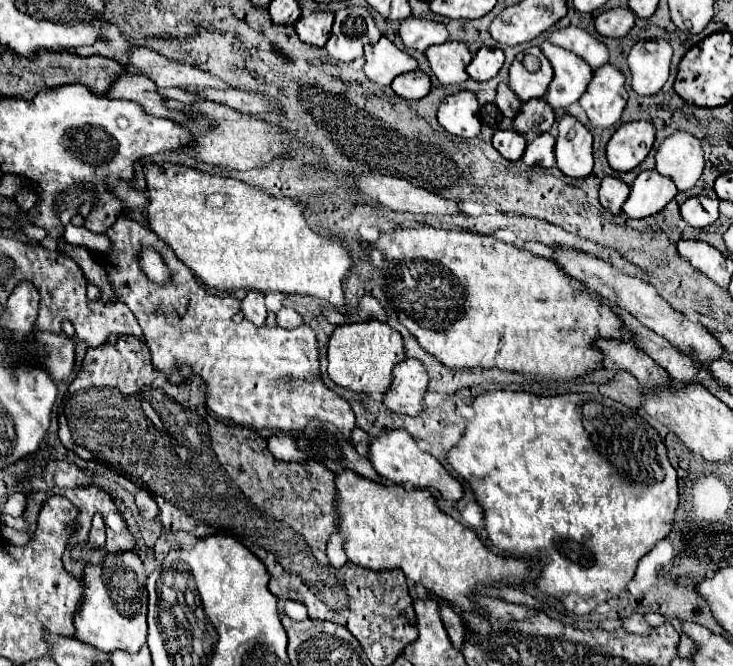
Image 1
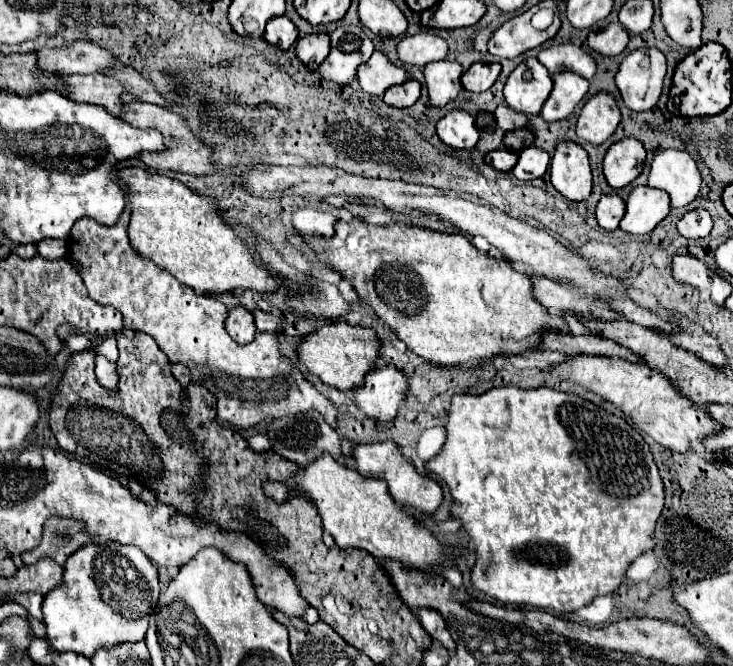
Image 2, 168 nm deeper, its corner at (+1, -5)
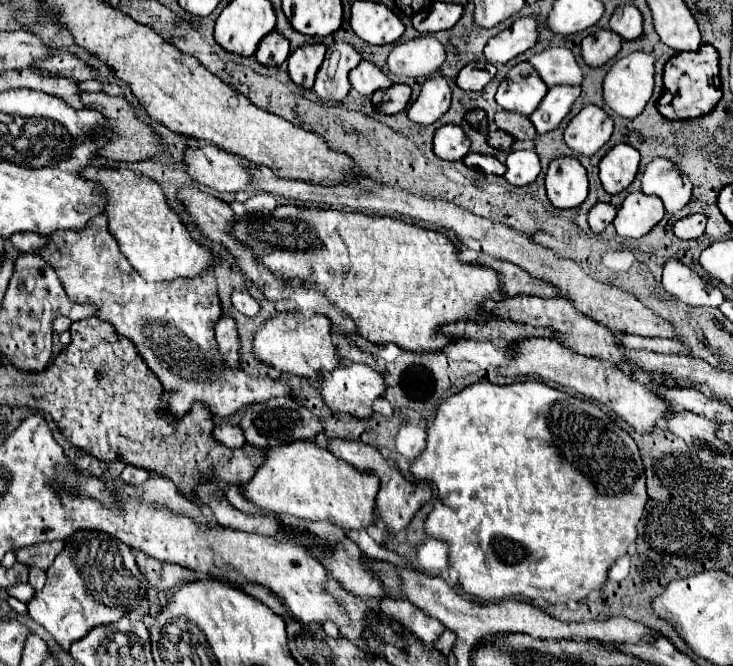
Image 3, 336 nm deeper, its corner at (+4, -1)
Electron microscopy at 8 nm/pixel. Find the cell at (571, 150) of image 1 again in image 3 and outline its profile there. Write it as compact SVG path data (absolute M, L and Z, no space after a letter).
M559 156L549 164L545 176L547 198L557 208L573 208L585 202L589 180L583 164L575 156Z

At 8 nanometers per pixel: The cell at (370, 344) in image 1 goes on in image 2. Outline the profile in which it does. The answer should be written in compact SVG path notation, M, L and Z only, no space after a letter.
M332 322L300 338L296 342L296 354L298 360L324 384L338 390L352 390L354 386L360 386L364 374L374 366L380 354L380 340L370 328L350 326L346 322Z

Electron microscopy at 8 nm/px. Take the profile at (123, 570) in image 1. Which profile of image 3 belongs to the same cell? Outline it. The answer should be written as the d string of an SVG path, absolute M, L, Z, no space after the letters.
M77 532L65 542L65 550L57 554L49 566L43 590L35 592L27 608L29 616L41 624L63 650L69 650L69 646L93 630L93 626L119 622L125 616L133 618L133 622L145 620L149 616L147 586L133 548L115 542L109 534Z

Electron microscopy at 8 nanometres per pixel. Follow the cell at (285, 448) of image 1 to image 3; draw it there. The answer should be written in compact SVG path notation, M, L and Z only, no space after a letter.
M231 424L215 426L213 436L215 436L221 444L225 444L227 448L241 448L241 446L245 444L245 438L243 438L239 426L231 426Z

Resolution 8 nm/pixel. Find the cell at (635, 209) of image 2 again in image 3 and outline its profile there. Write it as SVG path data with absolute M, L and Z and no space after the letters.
M631 192L621 204L613 226L619 236L625 238L641 238L645 236L661 218L663 218L663 202L657 196L649 196L645 192Z

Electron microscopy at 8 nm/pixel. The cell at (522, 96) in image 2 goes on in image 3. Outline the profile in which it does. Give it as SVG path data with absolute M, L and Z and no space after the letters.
M519 62L509 70L505 80L499 84L495 100L503 110L519 112L519 114L533 114L539 102L547 94L545 82L537 78L537 70L529 66L529 62Z

